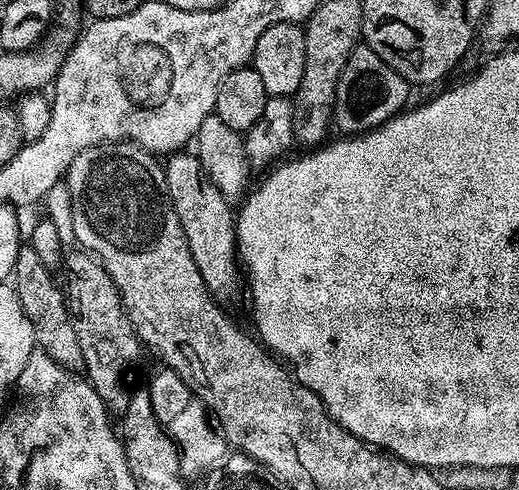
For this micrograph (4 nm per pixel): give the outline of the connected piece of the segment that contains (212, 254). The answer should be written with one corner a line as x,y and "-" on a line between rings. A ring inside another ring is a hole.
179,150
174,154
168,155
165,160
165,171
167,174
167,193
173,202
173,210
177,210
177,222
181,222
181,230
185,230
185,242
189,242
189,254
193,254
193,262
197,262
197,270
201,270
201,278
205,278
205,286
209,289
209,291
211,291
211,297
213,297
214,300
218,300
219,303
224,306
230,305
230,300
238,298
239,288
241,292
241,261
235,246
236,213
233,211
232,201
227,196
221,194
219,187
211,181
209,174
204,170
203,163
199,161
198,155
192,154
190,151

